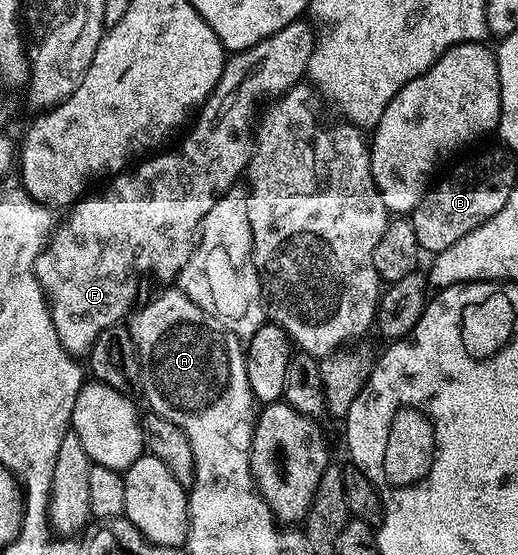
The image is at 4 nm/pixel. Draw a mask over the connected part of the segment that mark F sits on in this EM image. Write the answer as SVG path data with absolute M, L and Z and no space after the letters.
M304 23L287 24L273 36L259 40L253 48L229 55L224 61L216 89L199 105L194 116L196 125L181 142L180 152L161 151L156 154L161 156L153 155L148 158L153 160L145 159L140 162L145 164L137 163L131 170L113 175L107 181L109 184L105 192L97 196L88 194L77 200L67 209L68 217L55 225L36 260L36 280L48 301L54 330L71 356L80 358L91 352L94 342L104 331L121 323L125 319L123 316L127 317L137 307L136 295L140 292L143 276L153 276L158 283L164 284L160 286L168 286L171 280L173 283L179 277L186 262L190 262L206 214L210 214L221 196L233 191L232 183L245 175L252 161L254 121L258 116L256 107L263 100L271 101L283 96L305 79L310 54L316 48L317 33L312 32L311 23Z

